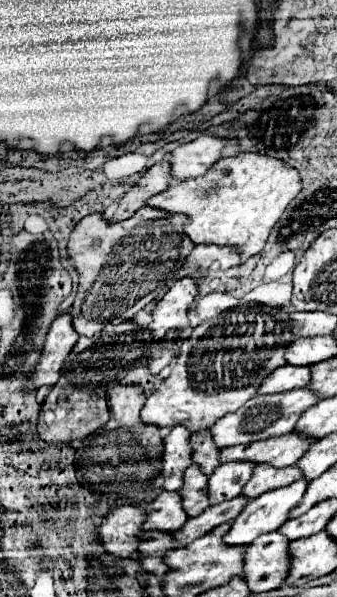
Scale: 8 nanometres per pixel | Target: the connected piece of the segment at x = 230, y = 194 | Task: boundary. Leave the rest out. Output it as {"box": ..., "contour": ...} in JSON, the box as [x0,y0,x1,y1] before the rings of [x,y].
{"box":[147,153,301,261],"contour":[[[239,153],[235,157],[225,157],[213,165],[213,169],[195,179],[183,179],[167,187],[163,193],[151,197],[147,205],[165,209],[169,213],[185,213],[191,217],[191,223],[185,227],[185,233],[193,243],[217,243],[217,245],[233,245],[239,249],[243,261],[255,253],[259,253],[273,229],[273,225],[283,215],[285,207],[297,197],[301,191],[301,175],[295,167],[287,165],[287,161],[275,159],[271,155],[259,153]]]}

